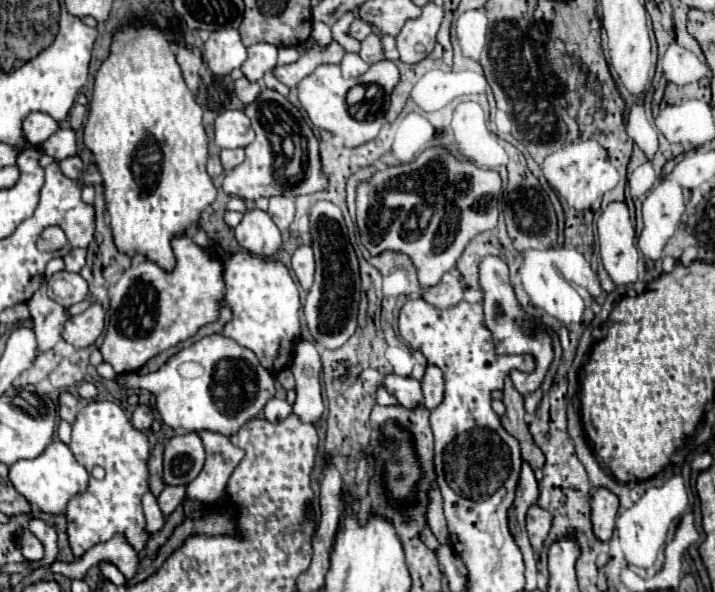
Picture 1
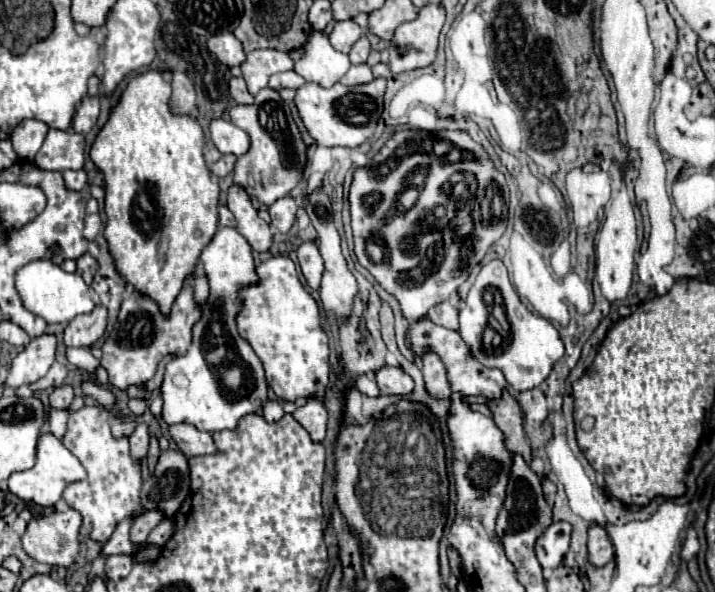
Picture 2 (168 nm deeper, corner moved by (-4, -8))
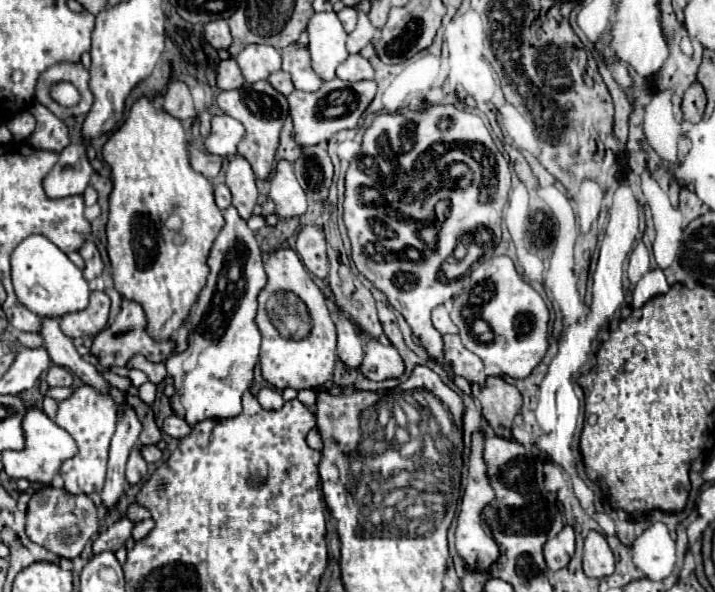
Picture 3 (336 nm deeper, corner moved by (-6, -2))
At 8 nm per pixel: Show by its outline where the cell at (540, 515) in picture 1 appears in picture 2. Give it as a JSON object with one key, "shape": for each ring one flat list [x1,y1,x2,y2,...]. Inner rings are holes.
{"shape":[[555,521,551,523,535,543,535,553,537,559,543,567,557,567,567,553,569,547,569,537,571,537,571,525,567,521]]}

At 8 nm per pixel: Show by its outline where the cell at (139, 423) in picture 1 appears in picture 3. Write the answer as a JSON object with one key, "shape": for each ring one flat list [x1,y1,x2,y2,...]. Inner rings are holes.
{"shape":[[135,445,135,447,133,447,133,453,129,455,129,461,127,461,127,483,129,483,129,485,135,485,135,483,139,483,145,475,147,475,147,463,143,461,143,457,141,457,141,453,139,453,139,447]]}

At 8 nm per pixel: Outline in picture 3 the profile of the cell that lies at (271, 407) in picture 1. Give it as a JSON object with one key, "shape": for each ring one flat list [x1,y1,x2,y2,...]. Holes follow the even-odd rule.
{"shape":[[263,387,259,393,257,393,257,399,261,403,263,409,271,411,271,409,281,409,283,407,283,397,277,389,269,389,269,387]]}

